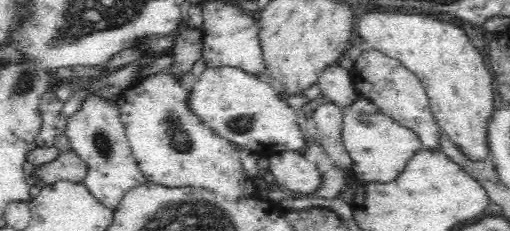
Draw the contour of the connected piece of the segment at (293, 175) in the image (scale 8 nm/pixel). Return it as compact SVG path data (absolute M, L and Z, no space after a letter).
M286 151L268 156L275 185L290 194L314 194L322 186L322 174L316 164L304 157L303 151Z

